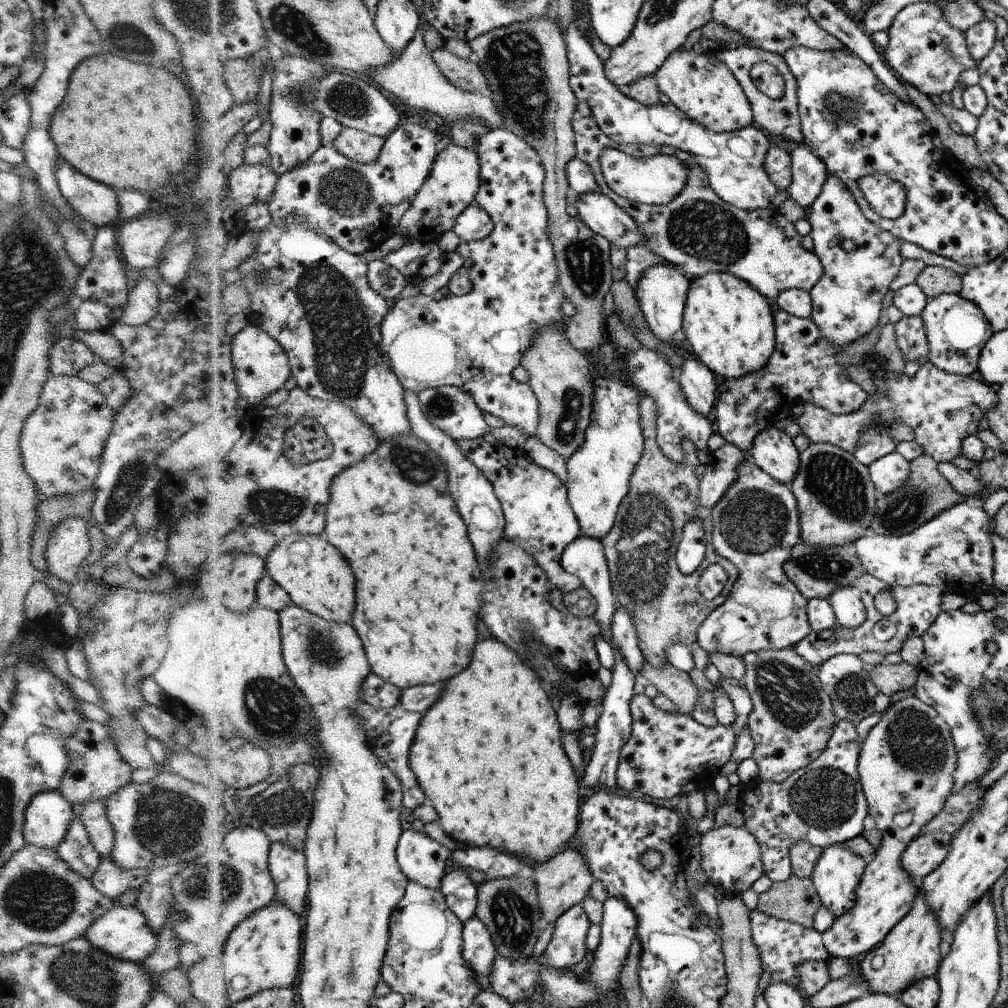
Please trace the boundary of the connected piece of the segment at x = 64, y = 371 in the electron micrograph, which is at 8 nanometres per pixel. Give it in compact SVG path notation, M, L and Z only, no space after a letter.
M75 337L58 339L49 353L49 373L53 377L74 377L96 360L96 356L82 340Z

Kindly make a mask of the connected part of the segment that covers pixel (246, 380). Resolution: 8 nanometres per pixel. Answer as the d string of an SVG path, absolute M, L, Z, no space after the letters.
M259 324L247 327L240 332L233 341L233 358L237 374L237 384L242 397L246 398L253 407L286 386L286 382L293 376L293 369L288 350Z

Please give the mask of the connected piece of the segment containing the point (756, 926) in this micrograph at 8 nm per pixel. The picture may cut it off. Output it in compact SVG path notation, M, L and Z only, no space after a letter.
M754 910L752 915L753 922L753 942L757 946L762 958L762 965L766 972L770 974L772 983L787 983L798 993L801 993L801 980L797 975L797 967L807 961L826 961L829 966L831 980L840 979L847 975L860 975L860 959L845 960L830 956L825 950L824 934L817 932L813 927L805 928L797 923L790 923L772 916L767 916L758 910Z

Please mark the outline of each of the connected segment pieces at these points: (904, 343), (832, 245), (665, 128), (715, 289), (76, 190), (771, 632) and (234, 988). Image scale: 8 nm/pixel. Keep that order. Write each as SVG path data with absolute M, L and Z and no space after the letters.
M919 315L904 316L893 328L896 346L905 362L922 360L929 356L929 343Z
M832 174L806 218L811 225L813 252L820 256L824 268L824 276L810 290L813 300L810 318L829 343L848 346L878 326L882 298L888 292L888 284L900 273L902 241L870 223L845 184Z
M576 23L566 28L566 47L569 50L570 84L578 101L584 101L592 110L597 126L618 145L670 146L690 154L708 175L709 186L727 204L743 210L778 210L789 198L789 192L781 190L769 178L765 167L768 138L754 124L738 131L722 133L710 131L690 119L684 111L671 103L645 106L625 96L606 79L604 62L594 52L589 38Z
M709 273L691 282L682 324L690 351L719 380L738 379L763 370L776 347L770 302L749 283L729 273Z
M62 158L56 162L56 178L59 190L70 207L96 228L111 226L121 216L118 189L80 174Z
M750 457L741 461L737 468L737 480L711 509L713 532L710 540L714 551L730 560L740 574L730 598L709 615L696 641L708 654L720 652L744 658L750 652L793 649L814 631L809 624L808 600L785 574L786 562L794 546L801 543L801 516L792 487L773 480Z
M276 899L234 930L222 960L232 1004L246 1001L267 989L298 986L304 960L304 924L300 914Z

